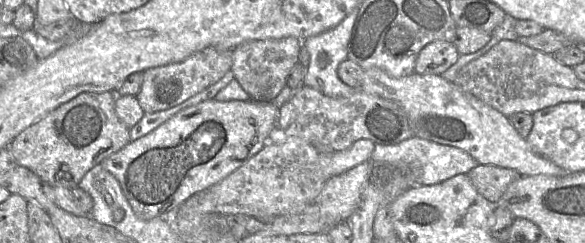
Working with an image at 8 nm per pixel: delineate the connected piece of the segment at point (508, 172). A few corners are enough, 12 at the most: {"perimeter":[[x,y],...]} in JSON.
{"perimeter":[[483,164],[467,175],[478,193],[498,204],[521,177]]}

